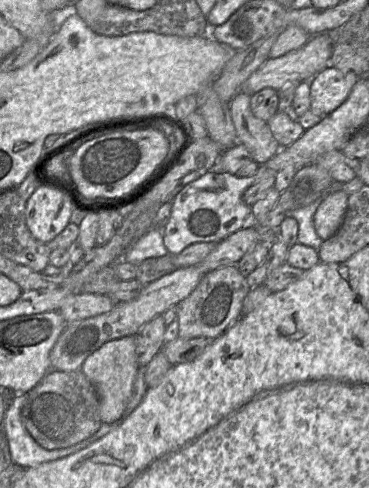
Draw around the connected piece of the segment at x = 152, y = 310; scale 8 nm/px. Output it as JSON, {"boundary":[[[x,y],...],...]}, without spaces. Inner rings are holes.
{"boundary":[[[197,266],[177,268],[144,285],[135,299],[116,303],[113,309],[107,313],[79,321],[66,322],[62,333],[51,349],[50,370],[64,372],[79,370],[84,360],[105,342],[125,336],[134,336],[144,324],[188,297],[203,276],[204,273]]]}

